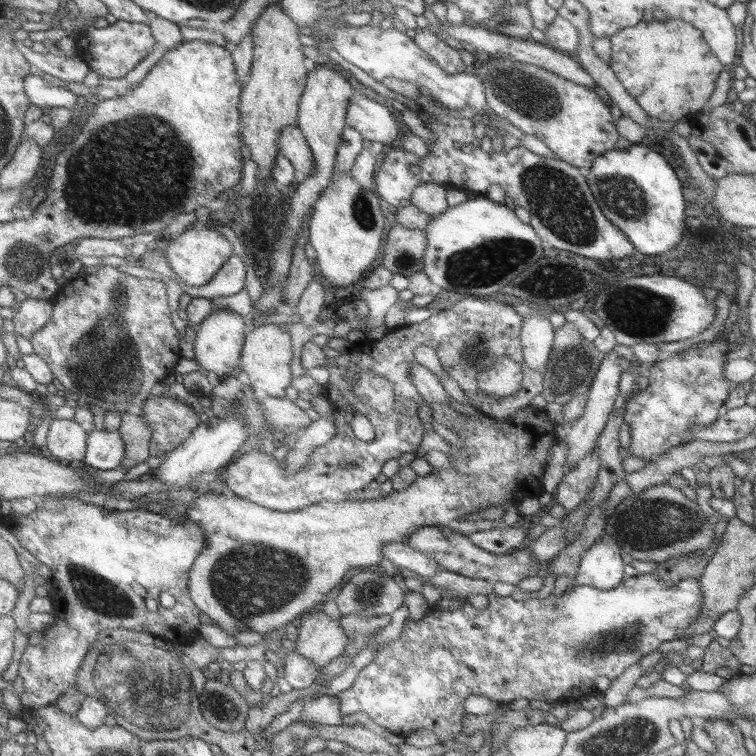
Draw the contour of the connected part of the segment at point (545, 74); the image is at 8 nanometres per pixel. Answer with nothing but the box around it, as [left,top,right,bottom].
[476,58,619,168]

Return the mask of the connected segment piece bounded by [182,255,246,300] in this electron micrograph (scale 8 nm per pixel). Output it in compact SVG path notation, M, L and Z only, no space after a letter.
M238 255L230 257L224 265L218 269L217 277L206 286L196 288L190 285L183 284L182 289L192 298L226 298L233 296L244 289L244 281L246 280L246 265L242 258Z

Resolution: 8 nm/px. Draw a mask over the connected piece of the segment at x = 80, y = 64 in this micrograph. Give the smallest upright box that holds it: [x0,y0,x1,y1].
[16,41,92,84]

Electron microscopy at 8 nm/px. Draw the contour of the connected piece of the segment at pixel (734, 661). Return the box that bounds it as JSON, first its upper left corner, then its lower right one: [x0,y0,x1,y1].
[702,641,743,681]

